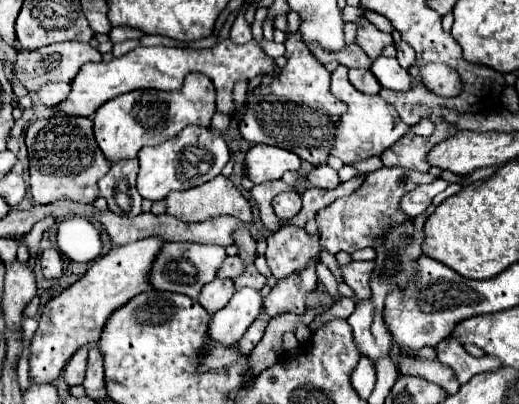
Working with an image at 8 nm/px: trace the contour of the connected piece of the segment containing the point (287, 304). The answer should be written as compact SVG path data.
M309 262L307 268L301 272L295 272L283 280L277 282L277 286L271 290L271 294L263 300L265 310L275 318L279 312L305 312L305 294L317 286L317 274L315 274L315 262Z

